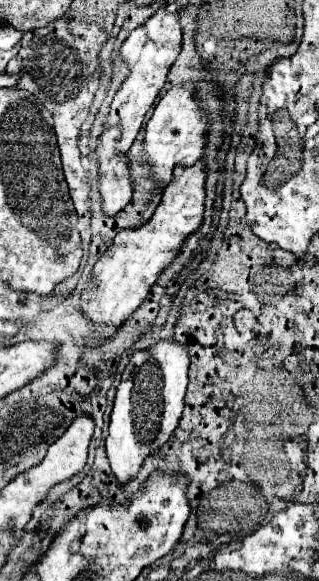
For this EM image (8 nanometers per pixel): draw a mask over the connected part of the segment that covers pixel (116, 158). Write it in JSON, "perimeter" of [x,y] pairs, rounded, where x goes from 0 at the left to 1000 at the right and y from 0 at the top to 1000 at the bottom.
{"perimeter":[[[373,220],[329,224],[310,238],[310,313],[317,351],[335,372],[361,372],[386,361],[417,337],[417,313],[404,303],[404,269],[361,262],[361,241],[373,241]]]}

